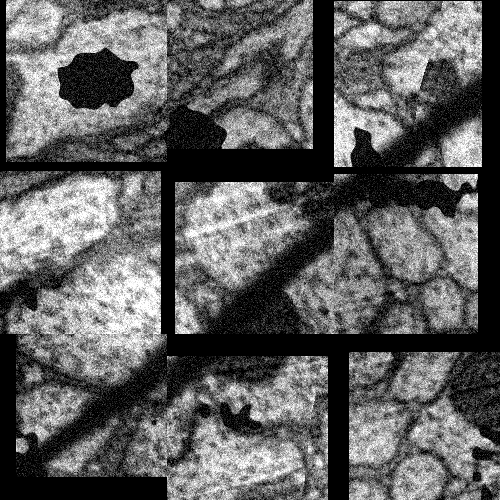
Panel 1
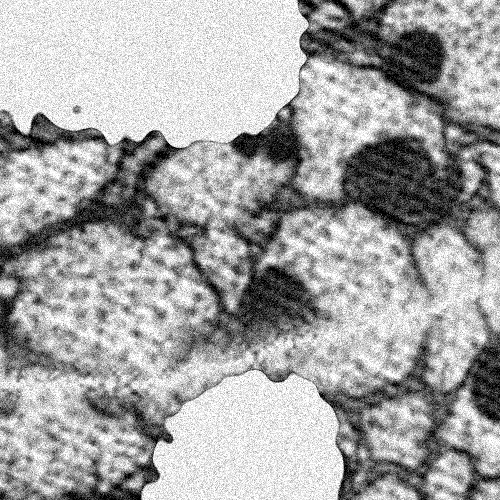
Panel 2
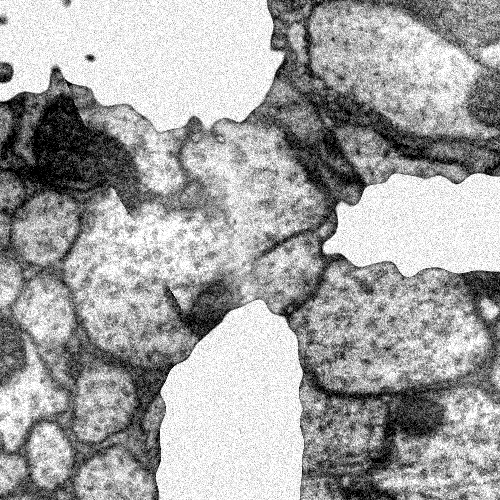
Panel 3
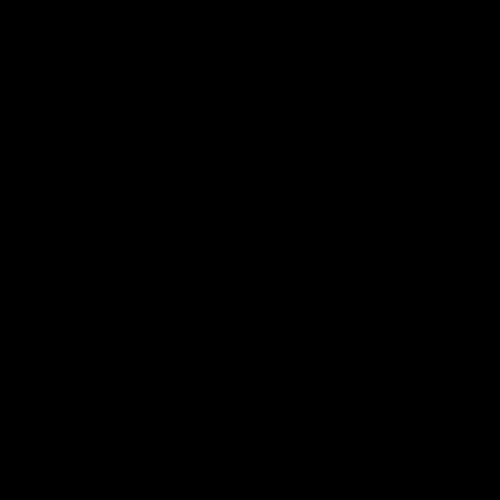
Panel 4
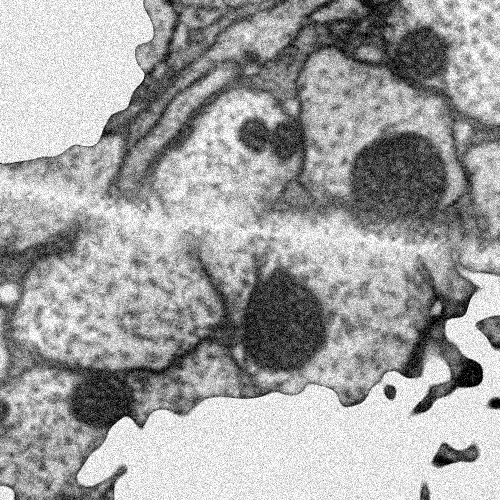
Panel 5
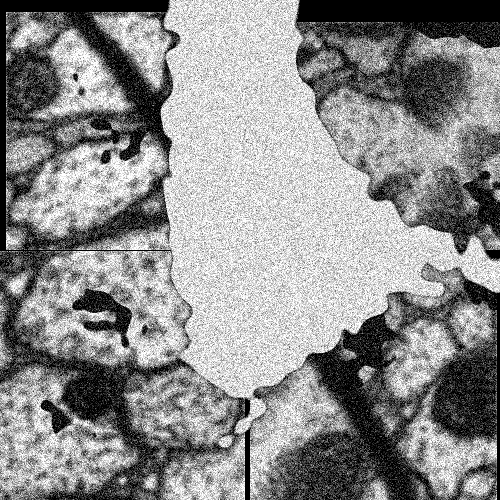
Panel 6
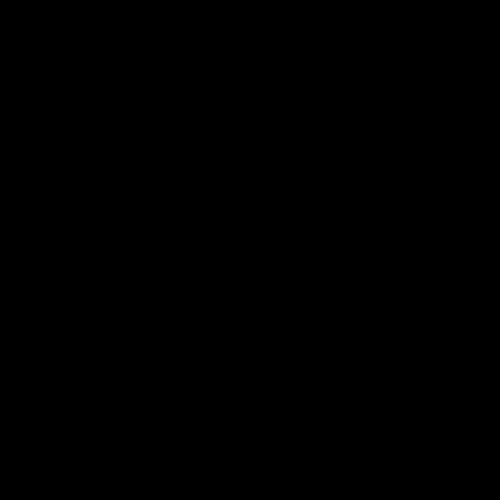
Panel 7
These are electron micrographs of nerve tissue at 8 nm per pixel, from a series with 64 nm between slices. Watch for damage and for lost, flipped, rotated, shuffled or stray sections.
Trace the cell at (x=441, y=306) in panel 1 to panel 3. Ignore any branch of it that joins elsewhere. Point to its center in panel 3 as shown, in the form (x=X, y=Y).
(x=1, y=282)

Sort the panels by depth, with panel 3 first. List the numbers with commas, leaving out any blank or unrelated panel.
3, 6, 2, 5, 1

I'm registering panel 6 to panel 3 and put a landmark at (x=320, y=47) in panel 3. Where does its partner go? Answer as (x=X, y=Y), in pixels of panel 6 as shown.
(x=160, y=59)

